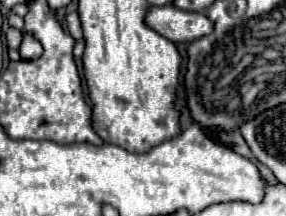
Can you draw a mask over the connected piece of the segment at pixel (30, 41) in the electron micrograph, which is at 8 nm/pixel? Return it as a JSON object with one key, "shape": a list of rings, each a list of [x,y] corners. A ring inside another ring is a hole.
{"shape":[[[22,32],[22,44],[18,48],[22,60],[36,60],[42,56],[42,44],[30,34],[30,32]]]}

